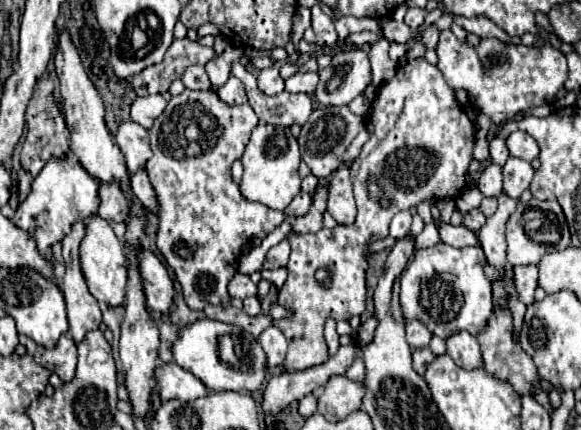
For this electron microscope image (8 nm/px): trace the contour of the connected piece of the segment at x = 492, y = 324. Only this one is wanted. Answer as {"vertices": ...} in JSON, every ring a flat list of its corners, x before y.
{"vertices":[[495,309,493,321,489,321,485,333,481,333,481,337,477,337,479,345,481,345,481,353,483,353,483,363,485,363,485,371,493,377,501,377,505,381,509,381,513,385,513,389,517,389,517,393,531,393,529,387,531,383,539,383,539,387,543,391,549,391,551,385,545,385,545,381,541,381,537,377,537,369,531,361,531,357,521,349,519,341,511,339,511,313,509,311,499,311]]}

